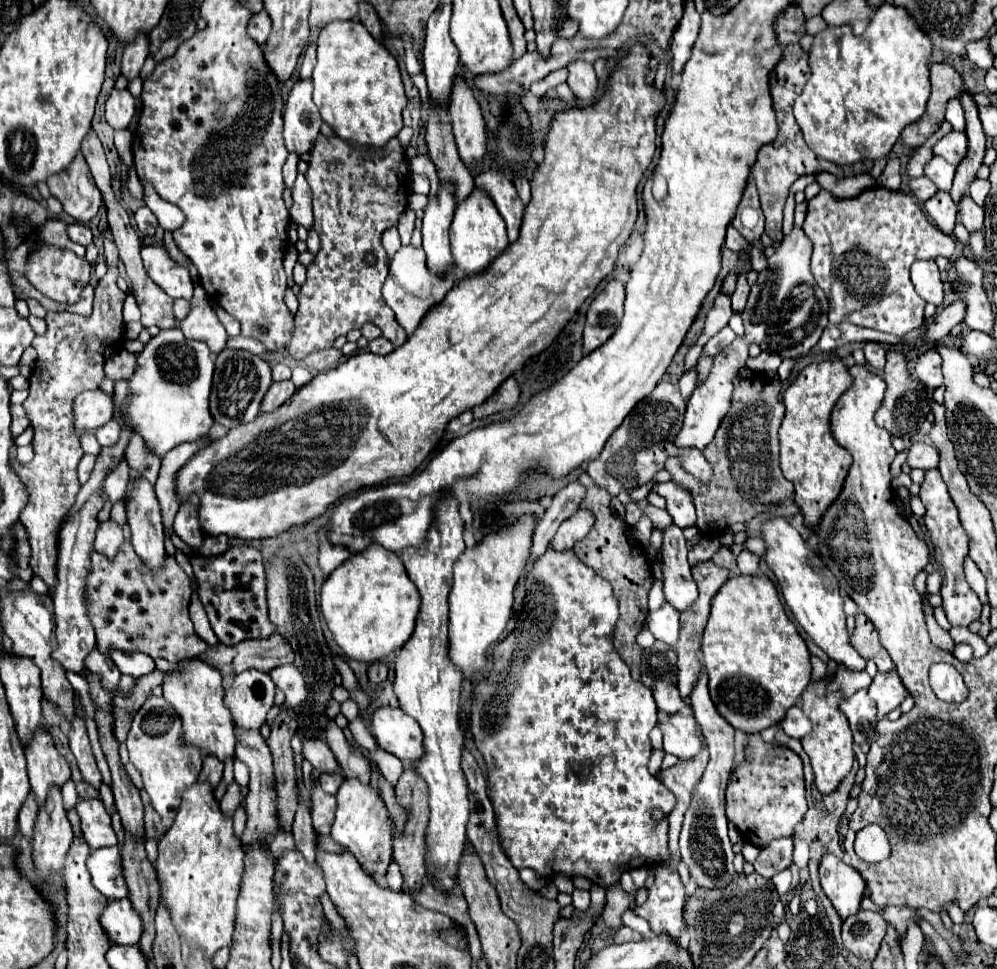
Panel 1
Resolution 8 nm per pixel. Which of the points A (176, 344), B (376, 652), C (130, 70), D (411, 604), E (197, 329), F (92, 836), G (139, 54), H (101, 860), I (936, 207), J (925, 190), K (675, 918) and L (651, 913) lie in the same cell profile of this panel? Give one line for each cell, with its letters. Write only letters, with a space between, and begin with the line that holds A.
A
B D
C G
E
F
H
I
J
K L

